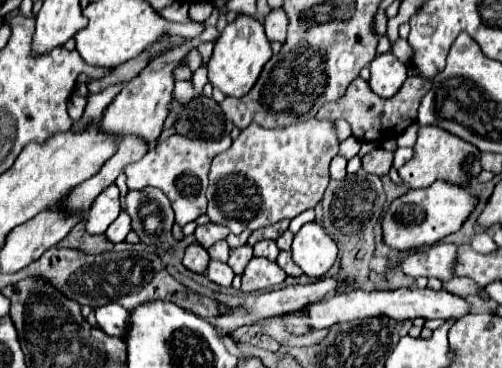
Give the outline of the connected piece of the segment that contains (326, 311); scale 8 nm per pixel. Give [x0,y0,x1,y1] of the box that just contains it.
[287,288,471,334]

